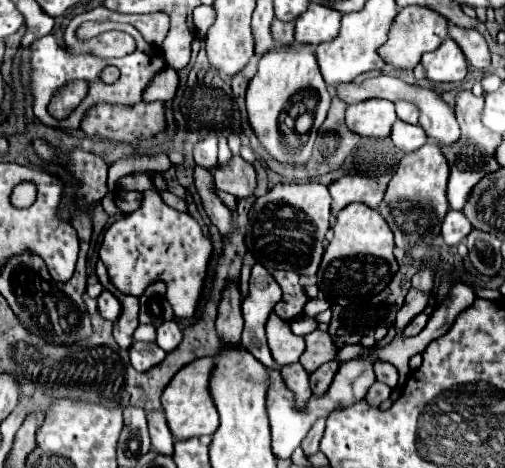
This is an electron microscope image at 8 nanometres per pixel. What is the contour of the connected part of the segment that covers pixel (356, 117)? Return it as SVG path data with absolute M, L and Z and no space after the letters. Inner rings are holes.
M366 99L346 109L346 125L362 137L384 139L390 135L392 125L396 123L394 103L386 99Z

